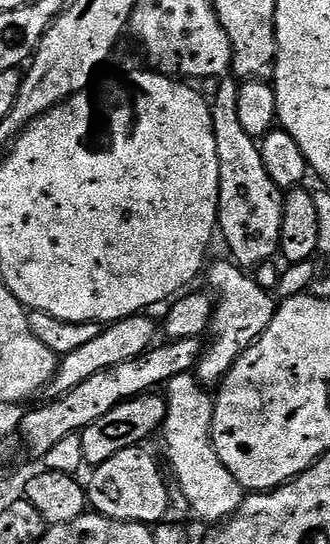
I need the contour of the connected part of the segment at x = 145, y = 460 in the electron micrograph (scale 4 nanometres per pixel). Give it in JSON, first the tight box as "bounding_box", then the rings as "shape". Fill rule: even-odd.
{"bounding_box":[87,446,170,525],"shape":[[[144,446],[123,449],[123,453],[115,453],[103,465],[92,468],[89,483],[87,479],[87,503],[96,514],[146,525],[156,525],[170,514],[166,472],[163,467],[161,472],[160,465],[145,450]]]}

